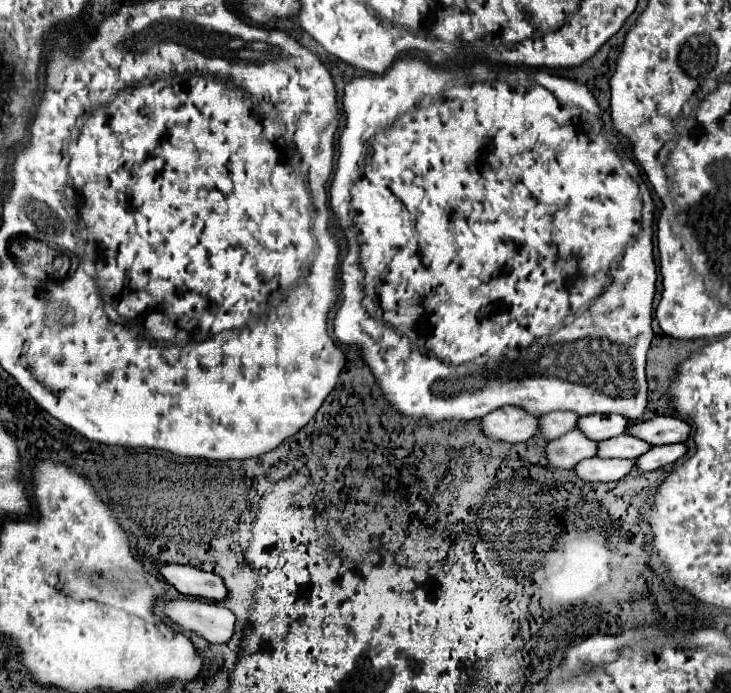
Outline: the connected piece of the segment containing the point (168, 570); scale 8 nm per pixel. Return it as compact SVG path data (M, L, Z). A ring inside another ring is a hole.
M176 564L160 566L160 572L182 594L208 598L216 602L228 596L228 588L218 574L204 572L194 566L176 566Z

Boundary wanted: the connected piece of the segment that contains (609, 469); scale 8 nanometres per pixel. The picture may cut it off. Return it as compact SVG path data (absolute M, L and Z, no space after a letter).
M594 456L594 458L580 462L574 470L586 482L616 482L616 480L622 480L624 476L636 472L636 462Z

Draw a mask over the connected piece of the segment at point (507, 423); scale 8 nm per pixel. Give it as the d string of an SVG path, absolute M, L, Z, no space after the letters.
M504 406L482 418L482 430L494 440L526 442L538 434L538 422L540 416L532 416L516 406Z

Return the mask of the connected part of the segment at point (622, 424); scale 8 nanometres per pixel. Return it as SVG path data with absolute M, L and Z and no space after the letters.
M590 414L582 416L578 420L578 428L592 440L602 442L614 436L620 436L628 430L628 424L632 424L626 416L616 416L616 414Z

